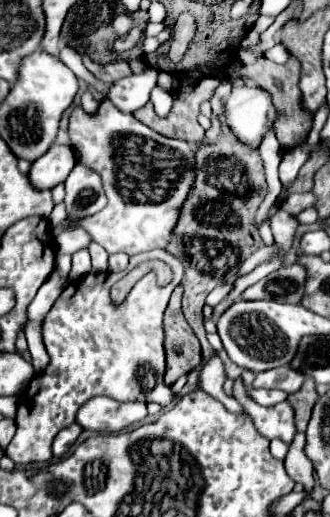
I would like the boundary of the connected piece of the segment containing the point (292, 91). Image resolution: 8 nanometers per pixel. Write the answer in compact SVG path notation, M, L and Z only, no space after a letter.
M263 57L253 65L245 65L241 69L241 75L251 77L259 87L263 87L265 91L271 93L273 103L281 113L281 117L275 123L275 133L277 133L277 139L279 139L281 147L289 147L295 141L301 141L309 133L313 117L307 111L303 111L303 105L301 105L301 91L297 87L297 83L299 83L299 61L295 57L289 57L289 61L285 65L277 65L277 63L267 61Z

